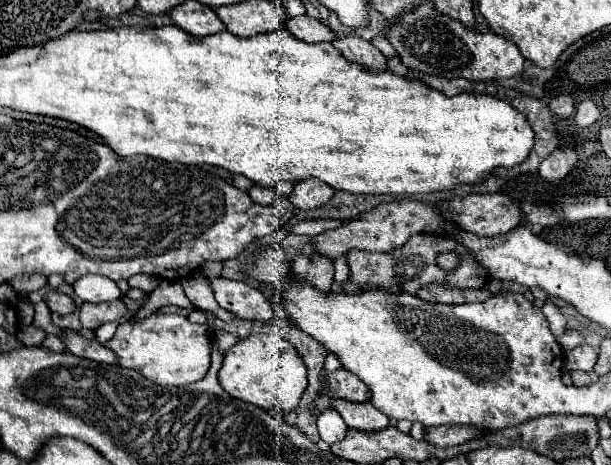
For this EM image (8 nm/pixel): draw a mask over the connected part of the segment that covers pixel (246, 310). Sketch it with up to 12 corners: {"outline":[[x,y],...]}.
{"outline":[[212,278],[216,302],[236,318],[266,322],[270,300],[248,282]]}

